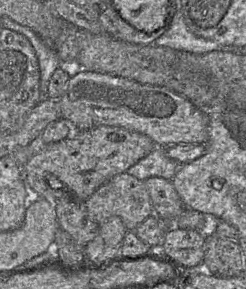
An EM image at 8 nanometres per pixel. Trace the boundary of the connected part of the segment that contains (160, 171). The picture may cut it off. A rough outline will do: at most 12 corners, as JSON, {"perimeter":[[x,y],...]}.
{"perimeter":[[155,147],[126,173],[171,181],[182,164]]}

